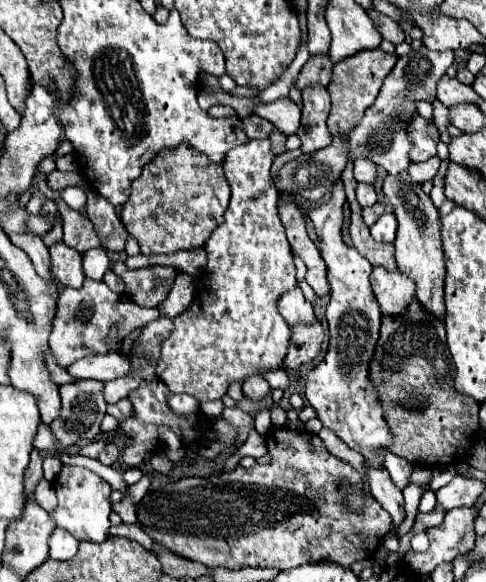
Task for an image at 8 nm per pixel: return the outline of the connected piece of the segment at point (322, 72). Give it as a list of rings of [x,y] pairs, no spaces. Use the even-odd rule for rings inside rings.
[[[314,56],[310,58],[302,72],[296,78],[296,88],[298,92],[302,92],[306,86],[312,84],[320,84],[320,86],[328,86],[330,84],[330,76],[332,76],[332,60],[328,56]]]

